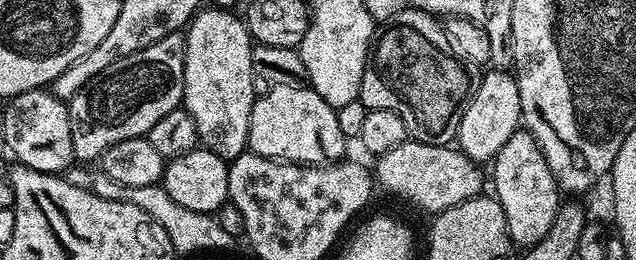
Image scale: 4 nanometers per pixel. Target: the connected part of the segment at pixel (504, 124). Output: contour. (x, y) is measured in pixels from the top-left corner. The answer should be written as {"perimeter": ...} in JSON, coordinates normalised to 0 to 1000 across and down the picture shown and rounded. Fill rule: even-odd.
{"perimeter":[[[777,273],[783,277],[767,281],[759,300],[758,327],[753,338],[750,327],[720,488],[719,565],[745,623],[775,619],[792,562],[792,546],[799,546],[799,531],[805,531],[805,515],[816,504],[818,465],[822,458],[813,304],[800,273]]]}

